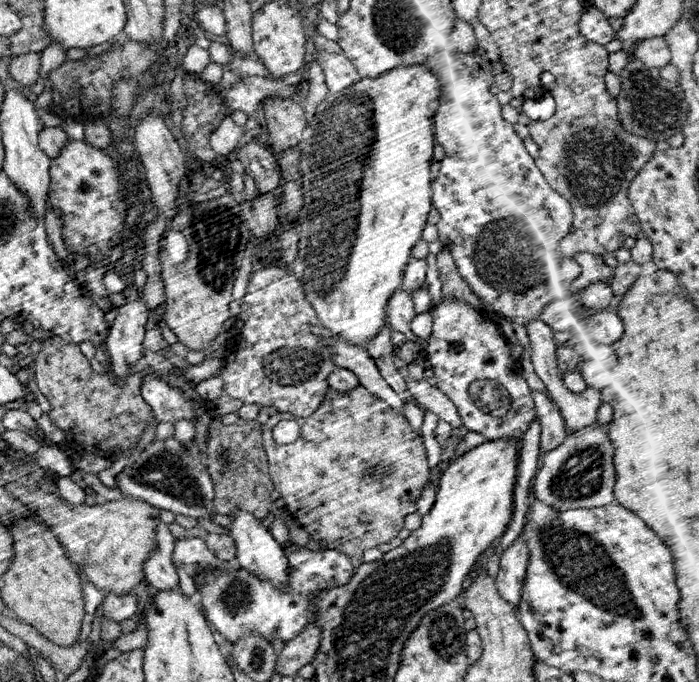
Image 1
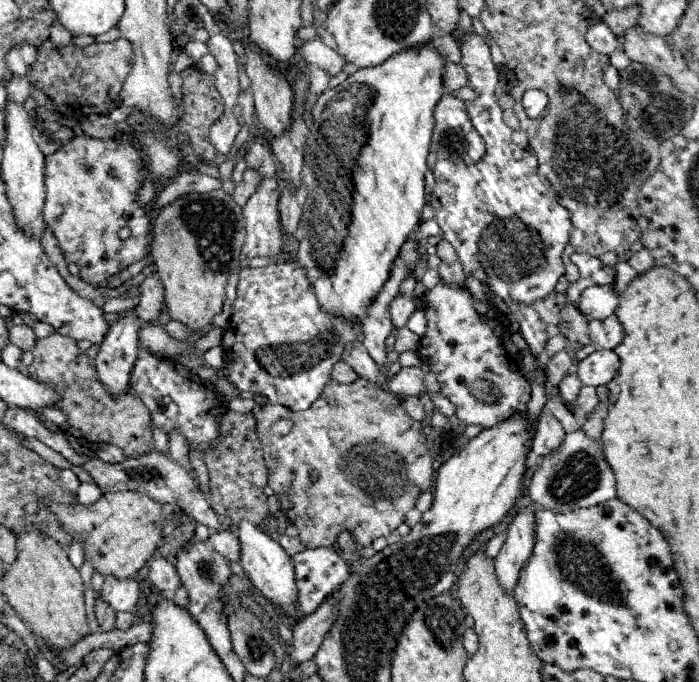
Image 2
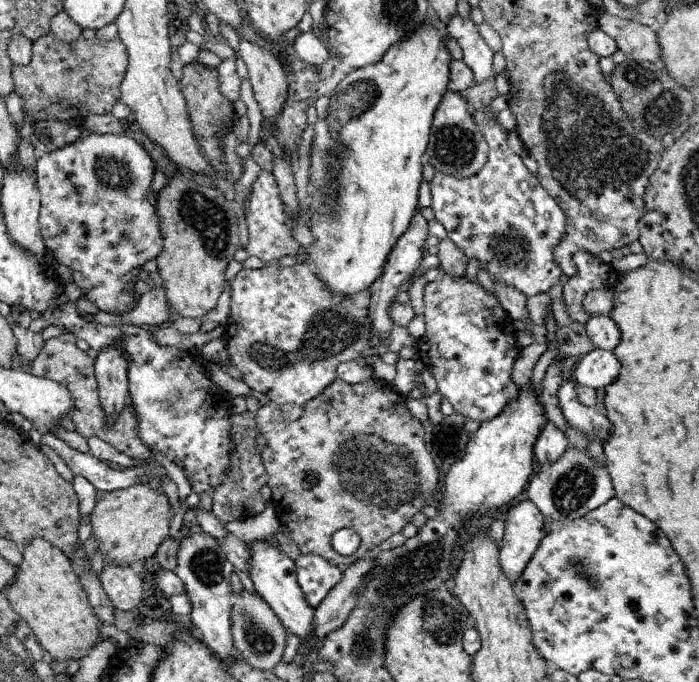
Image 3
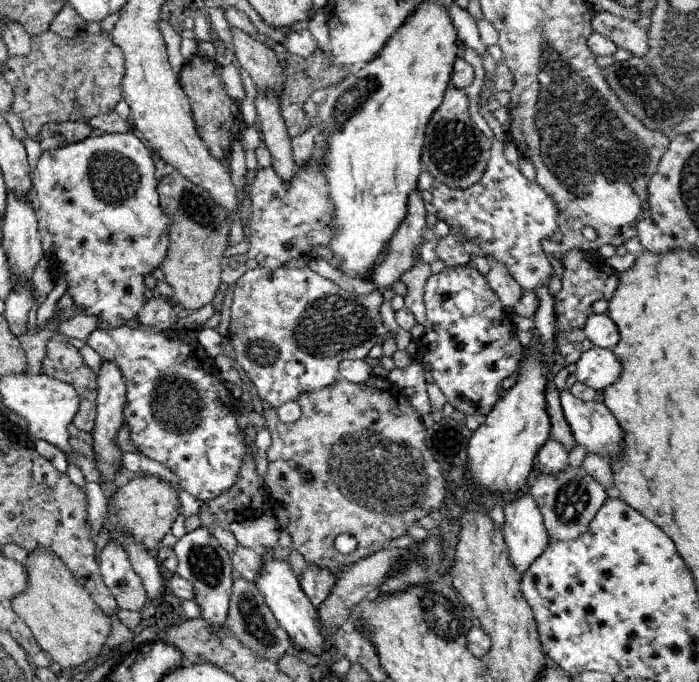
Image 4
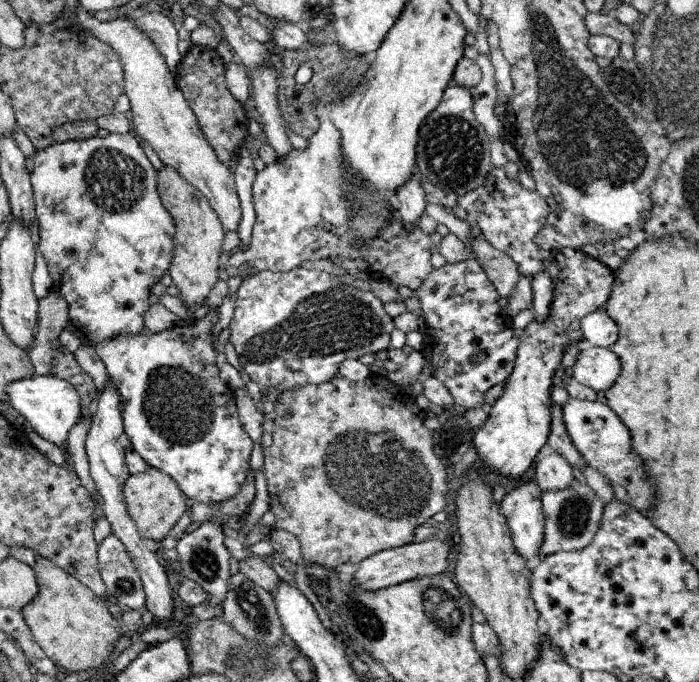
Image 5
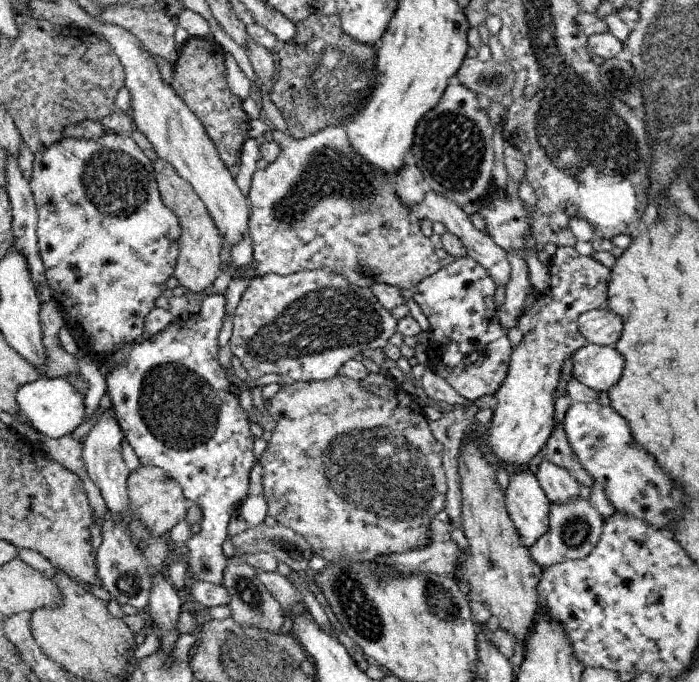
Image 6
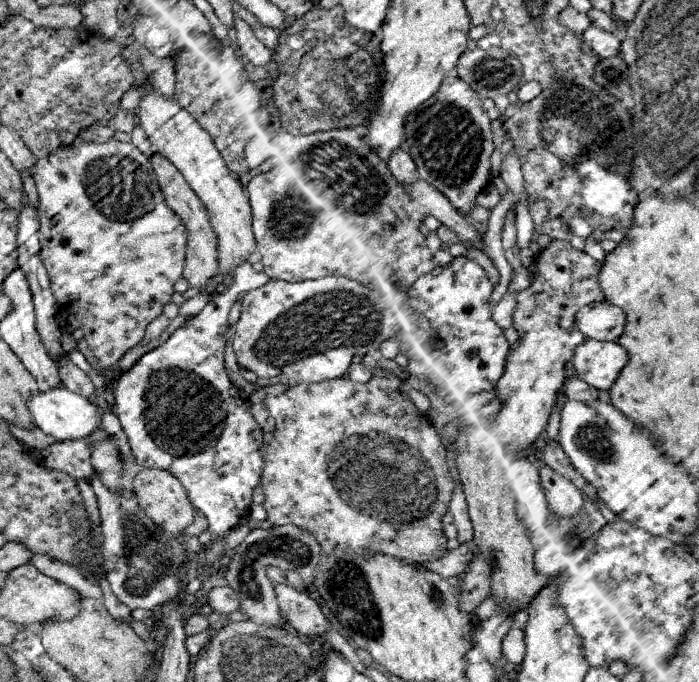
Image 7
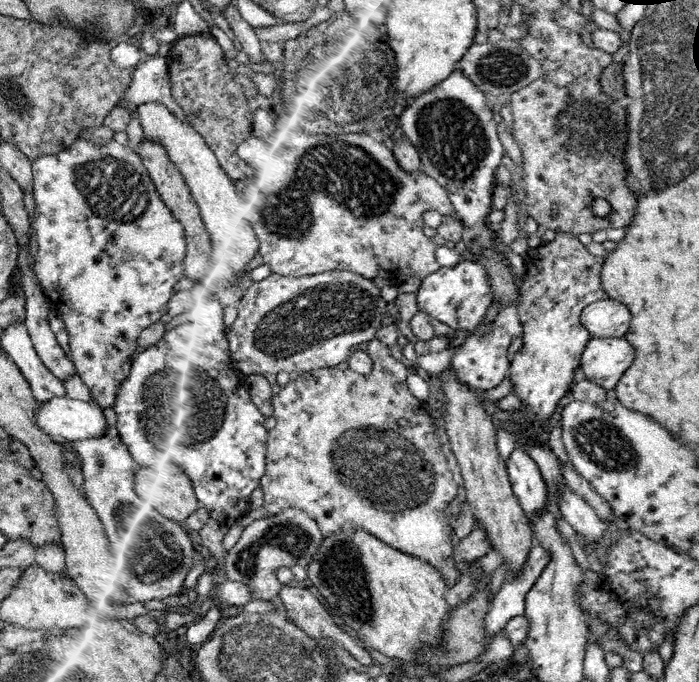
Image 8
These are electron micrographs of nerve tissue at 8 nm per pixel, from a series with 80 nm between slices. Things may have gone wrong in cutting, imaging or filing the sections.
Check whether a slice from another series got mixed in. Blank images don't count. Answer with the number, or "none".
none

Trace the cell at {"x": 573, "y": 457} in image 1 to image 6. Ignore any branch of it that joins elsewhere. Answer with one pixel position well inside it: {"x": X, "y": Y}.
{"x": 574, "y": 529}

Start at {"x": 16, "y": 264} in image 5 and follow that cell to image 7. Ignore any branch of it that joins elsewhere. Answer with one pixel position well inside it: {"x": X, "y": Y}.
{"x": 17, "y": 330}

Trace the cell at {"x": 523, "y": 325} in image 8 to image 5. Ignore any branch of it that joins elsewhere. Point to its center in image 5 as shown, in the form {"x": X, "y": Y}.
{"x": 518, "y": 424}

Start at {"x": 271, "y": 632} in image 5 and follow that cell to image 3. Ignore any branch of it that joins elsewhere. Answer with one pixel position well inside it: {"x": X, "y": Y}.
{"x": 257, "y": 634}

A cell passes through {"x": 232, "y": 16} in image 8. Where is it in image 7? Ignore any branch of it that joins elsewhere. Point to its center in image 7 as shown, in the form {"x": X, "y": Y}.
{"x": 253, "y": 52}

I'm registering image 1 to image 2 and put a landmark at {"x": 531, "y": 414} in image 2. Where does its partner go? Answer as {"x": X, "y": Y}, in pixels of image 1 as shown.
{"x": 533, "y": 419}

